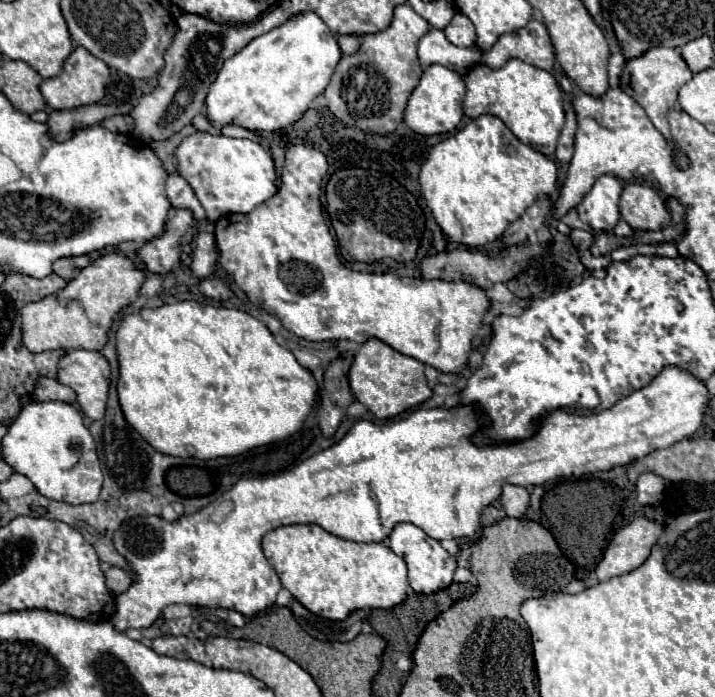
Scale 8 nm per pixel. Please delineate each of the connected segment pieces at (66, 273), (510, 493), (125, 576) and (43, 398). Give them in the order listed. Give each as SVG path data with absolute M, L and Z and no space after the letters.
M60 258L54 262L54 272L66 280L72 280L82 270L80 258Z
M506 484L502 488L502 496L500 496L500 506L502 510L512 516L512 518L522 518L526 508L528 508L528 490L524 486L512 486L512 484Z
M110 566L106 570L106 584L108 588L118 596L122 592L126 592L130 586L132 586L132 578L128 572L124 572L122 568L116 568L116 566Z
M40 378L36 382L34 390L34 400L38 402L50 402L50 400L60 400L68 404L76 404L76 392L64 384L60 384L54 378Z

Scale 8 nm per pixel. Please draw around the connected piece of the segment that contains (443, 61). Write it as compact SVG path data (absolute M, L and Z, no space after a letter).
M430 28L430 32L418 44L418 58L420 64L426 68L430 64L440 64L458 74L468 74L480 62L480 50L472 48L458 48L444 36L442 30Z

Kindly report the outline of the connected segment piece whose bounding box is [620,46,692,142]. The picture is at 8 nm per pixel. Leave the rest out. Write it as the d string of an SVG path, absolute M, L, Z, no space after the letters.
M650 48L646 54L642 54L640 58L628 60L622 74L620 74L620 88L630 94L648 114L648 118L652 120L652 124L656 126L656 130L668 140L672 142L670 136L670 128L668 128L668 110L676 104L678 100L678 90L682 84L686 84L692 78L692 72L688 70L684 58L680 56L680 52L676 48Z

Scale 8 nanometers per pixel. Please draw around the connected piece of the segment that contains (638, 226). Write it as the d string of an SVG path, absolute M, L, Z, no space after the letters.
M638 182L624 186L620 196L620 216L634 230L660 230L670 222L670 212L658 192Z

